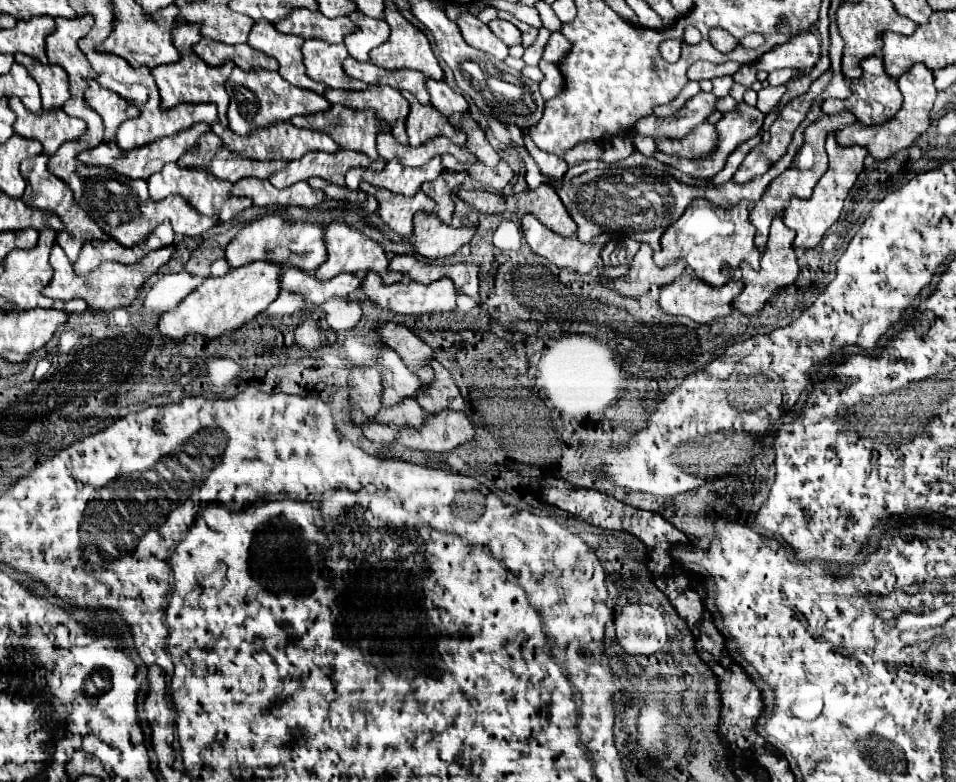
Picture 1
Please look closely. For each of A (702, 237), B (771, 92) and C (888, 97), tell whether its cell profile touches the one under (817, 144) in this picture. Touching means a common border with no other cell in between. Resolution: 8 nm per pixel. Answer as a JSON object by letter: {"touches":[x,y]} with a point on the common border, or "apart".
{"A":{"touches":[754,230]},"B":"apart","C":{"touches":[841,112]}}

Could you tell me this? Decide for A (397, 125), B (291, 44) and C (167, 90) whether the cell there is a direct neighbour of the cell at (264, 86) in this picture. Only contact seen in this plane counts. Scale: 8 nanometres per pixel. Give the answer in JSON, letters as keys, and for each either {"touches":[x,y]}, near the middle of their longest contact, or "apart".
{"A":{"touches":[326,99]},"B":{"touches":[297,86]},"C":{"touches":[229,97]}}

